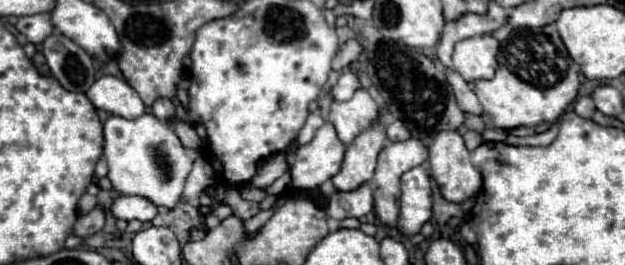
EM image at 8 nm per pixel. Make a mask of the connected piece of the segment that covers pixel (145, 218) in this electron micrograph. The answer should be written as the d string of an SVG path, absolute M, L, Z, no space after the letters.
M119 196L115 198L111 206L111 214L121 220L141 220L141 222L151 222L157 214L157 208L153 202L141 196Z

